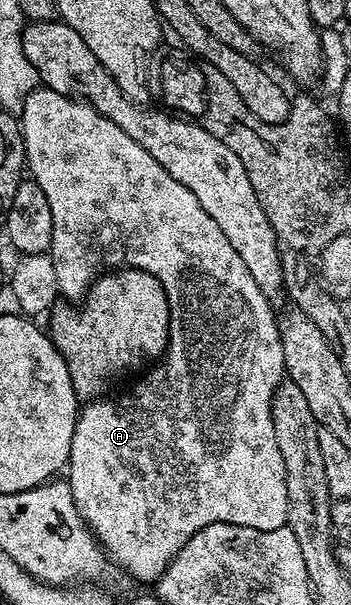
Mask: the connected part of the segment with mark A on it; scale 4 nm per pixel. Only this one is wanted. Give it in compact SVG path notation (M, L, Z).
M41 85L26 97L19 108L19 122L21 124L21 136L25 146L25 166L27 175L32 182L43 189L43 197L47 197L47 205L51 205L51 245L48 254L53 256L55 265L55 277L57 278L57 290L66 300L84 300L90 287L97 282L98 278L106 274L107 269L117 269L122 266L121 247L125 250L125 263L130 267L151 273L163 285L163 293L167 293L167 305L169 306L169 344L165 354L152 369L146 370L140 376L141 379L126 395L118 399L102 397L96 401L89 401L80 408L75 433L71 437L71 453L67 464L67 482L77 511L84 517L85 526L93 532L97 542L101 544L106 556L113 559L133 579L141 583L156 584L161 574L169 568L169 563L207 525L216 523L230 523L231 525L243 525L260 531L270 531L286 526L289 522L287 517L287 477L283 456L279 453L279 444L275 441L275 425L273 424L273 394L279 384L286 378L285 358L283 357L283 345L281 334L277 328L279 319L273 316L274 304L255 285L255 277L247 273L247 265L235 253L231 241L219 225L215 225L215 217L199 205L195 193L187 189L187 185L179 185L143 145L139 145L115 121L111 121L91 106L90 103L80 98L63 93L55 93L49 87Z

